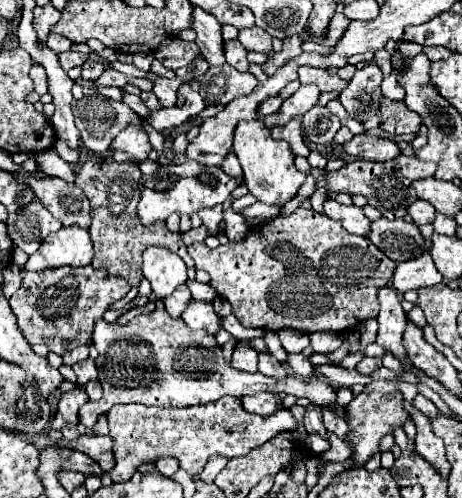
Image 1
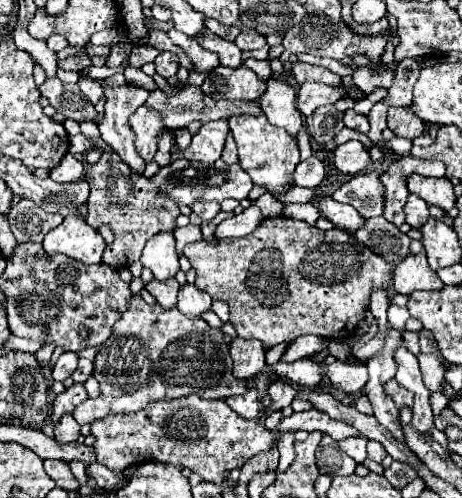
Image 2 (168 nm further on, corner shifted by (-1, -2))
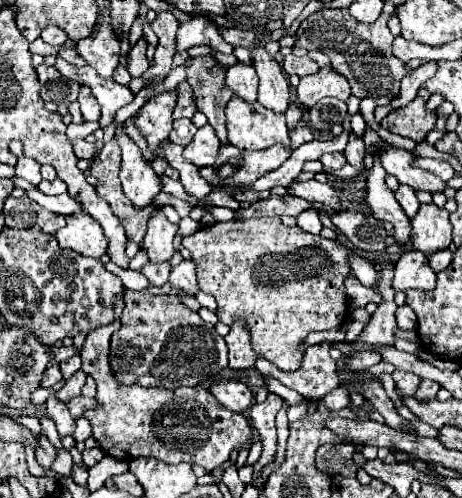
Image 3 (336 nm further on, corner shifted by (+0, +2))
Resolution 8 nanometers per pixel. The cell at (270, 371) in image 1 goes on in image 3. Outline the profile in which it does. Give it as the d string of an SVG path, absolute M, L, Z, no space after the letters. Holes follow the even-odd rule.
M268 394L268 398L262 404L254 404L252 412L250 412L250 422L252 426L258 430L260 440L264 444L262 456L254 466L254 478L260 474L262 466L274 460L274 452L276 452L276 428L274 428L274 418L278 414L278 410L284 406L284 398L280 398L278 394Z

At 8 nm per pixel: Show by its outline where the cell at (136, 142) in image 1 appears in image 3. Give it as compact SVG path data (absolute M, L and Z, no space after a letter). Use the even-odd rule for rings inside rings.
M176 90L158 94L150 98L134 118L136 128L148 142L150 152L158 152L160 146L168 140L172 130L172 110L176 104Z

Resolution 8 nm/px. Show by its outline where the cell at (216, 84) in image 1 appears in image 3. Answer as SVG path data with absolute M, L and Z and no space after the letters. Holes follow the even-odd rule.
M234 64L226 70L224 86L228 86L234 96L240 96L246 102L256 102L256 88L258 88L258 76L256 70L248 64Z

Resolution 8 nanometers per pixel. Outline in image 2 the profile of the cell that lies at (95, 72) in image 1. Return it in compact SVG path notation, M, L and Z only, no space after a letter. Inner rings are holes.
M81 78L79 80L79 88L81 88L81 92L87 96L87 100L95 106L99 100L101 100L101 96L103 96L103 88L101 88L101 80L93 80L93 78Z

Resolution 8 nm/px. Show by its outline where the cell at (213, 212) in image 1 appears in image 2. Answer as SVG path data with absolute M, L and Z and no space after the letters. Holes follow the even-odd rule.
M197 202L197 204L191 204L191 210L205 222L213 220L217 216L217 212L221 210L219 204L213 204L213 202Z

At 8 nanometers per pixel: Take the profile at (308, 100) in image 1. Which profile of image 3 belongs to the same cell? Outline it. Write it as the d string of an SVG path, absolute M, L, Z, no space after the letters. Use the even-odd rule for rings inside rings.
M320 68L320 72L300 78L296 94L298 94L298 102L302 106L312 108L318 100L322 100L326 96L348 100L350 86L348 86L348 80L342 74L338 74L336 70Z

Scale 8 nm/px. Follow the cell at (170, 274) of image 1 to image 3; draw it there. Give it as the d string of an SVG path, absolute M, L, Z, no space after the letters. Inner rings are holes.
M162 212L152 216L152 220L148 222L148 232L142 242L142 250L148 254L152 264L162 264L172 258L172 240L176 236L176 230L178 226L168 222L168 218Z

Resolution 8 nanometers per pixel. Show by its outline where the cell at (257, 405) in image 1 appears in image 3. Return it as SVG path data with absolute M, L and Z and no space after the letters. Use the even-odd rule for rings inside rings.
M218 382L210 386L210 392L224 408L230 408L232 412L244 412L254 402L252 390L242 382Z

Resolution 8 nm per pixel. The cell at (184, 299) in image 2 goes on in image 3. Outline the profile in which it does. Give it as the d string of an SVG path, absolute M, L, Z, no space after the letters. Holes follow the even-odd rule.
M184 260L180 266L172 268L170 272L170 284L190 296L196 296L200 292L198 280L196 280L196 266L192 260Z

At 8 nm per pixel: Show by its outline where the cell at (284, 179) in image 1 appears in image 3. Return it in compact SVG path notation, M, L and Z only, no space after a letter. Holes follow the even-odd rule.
M236 96L226 106L226 128L230 144L244 150L290 144L288 126L282 114L274 114L258 102L248 104Z

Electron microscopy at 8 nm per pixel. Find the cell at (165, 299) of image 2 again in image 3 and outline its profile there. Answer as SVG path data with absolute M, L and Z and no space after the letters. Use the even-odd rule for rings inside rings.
M148 262L142 268L142 274L148 278L148 282L152 286L164 286L168 282L168 278L170 278L170 264L168 262L164 262L164 264L150 264Z

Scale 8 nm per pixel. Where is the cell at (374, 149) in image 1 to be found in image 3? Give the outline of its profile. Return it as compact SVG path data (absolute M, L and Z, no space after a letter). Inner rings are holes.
M332 152L332 154L324 154L320 156L320 162L326 166L326 168L332 168L332 170L340 170L348 164L346 160L346 154L344 152Z

